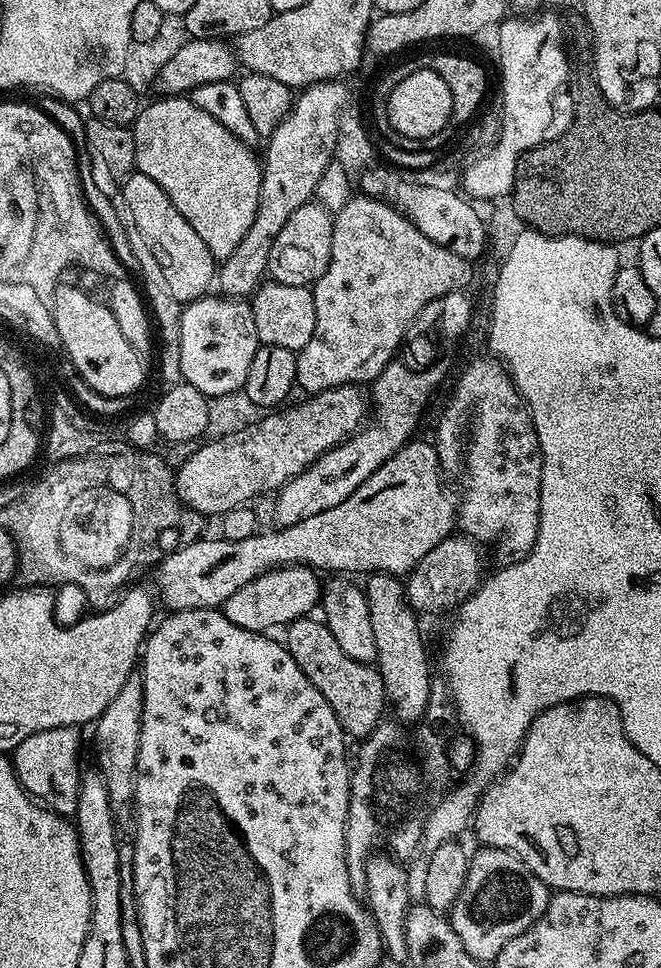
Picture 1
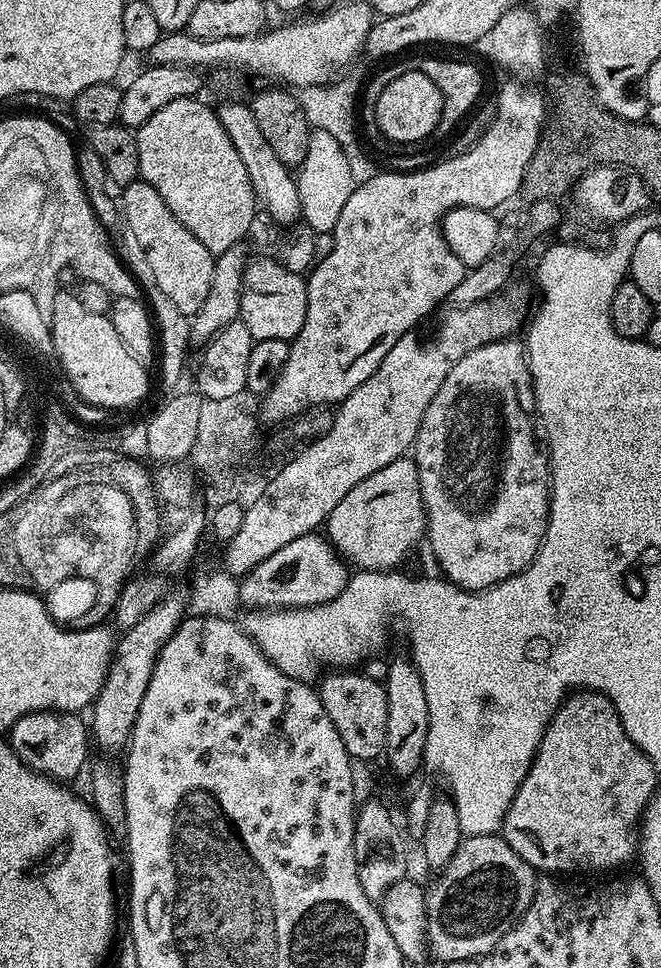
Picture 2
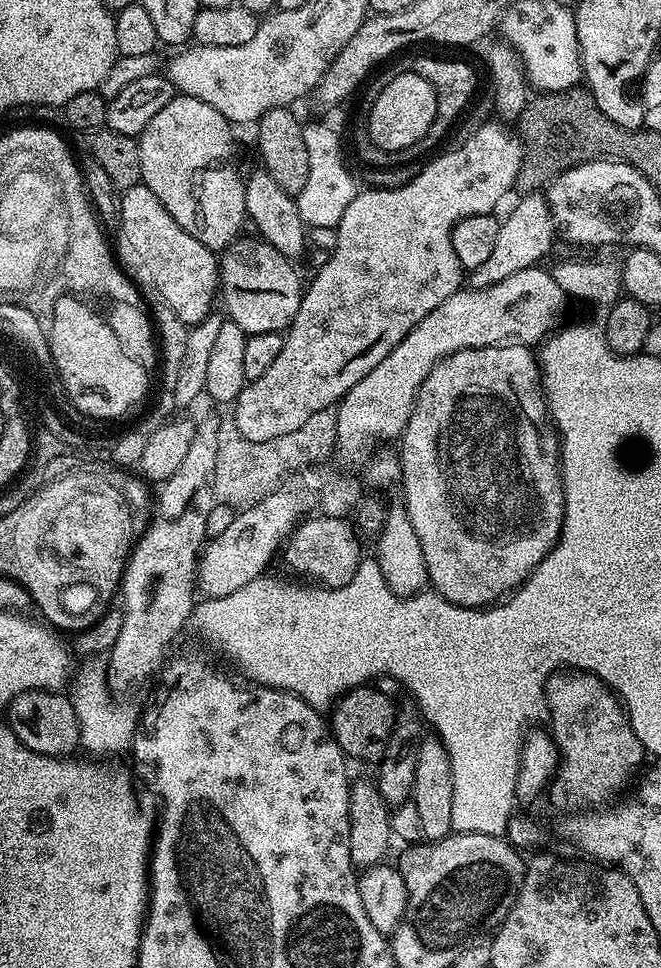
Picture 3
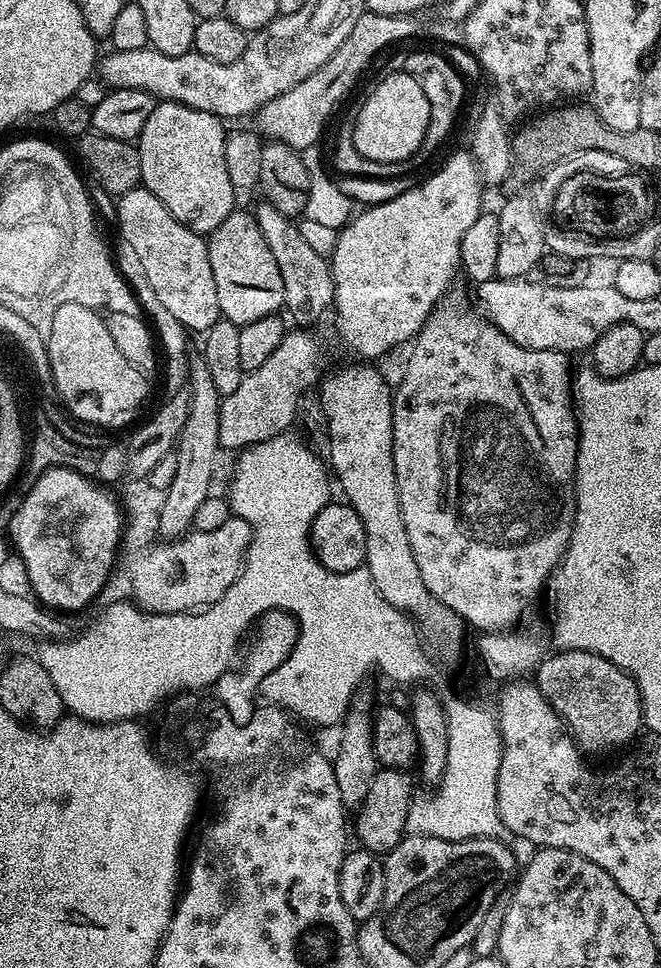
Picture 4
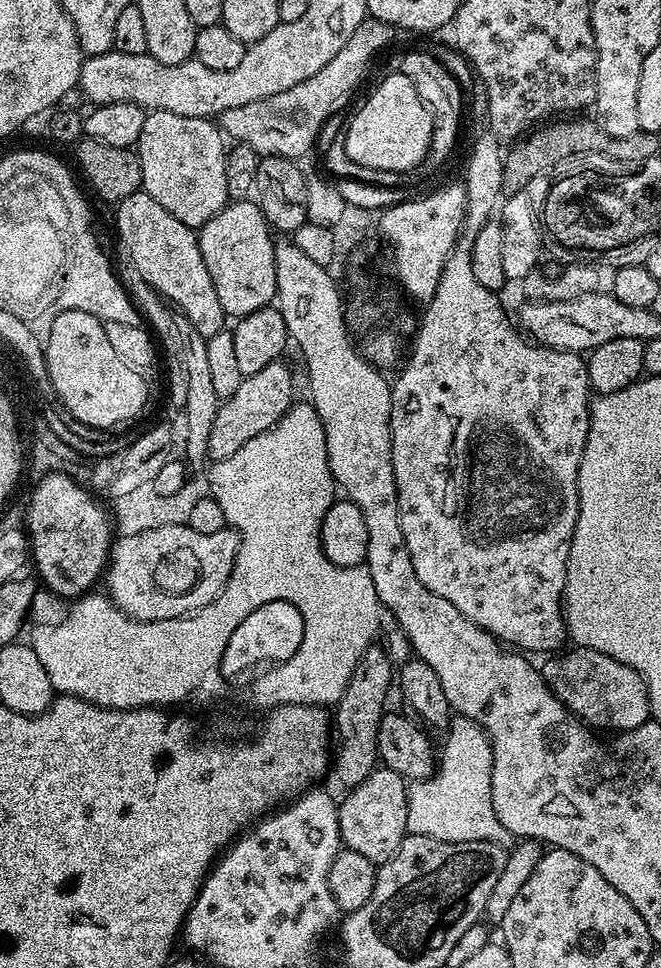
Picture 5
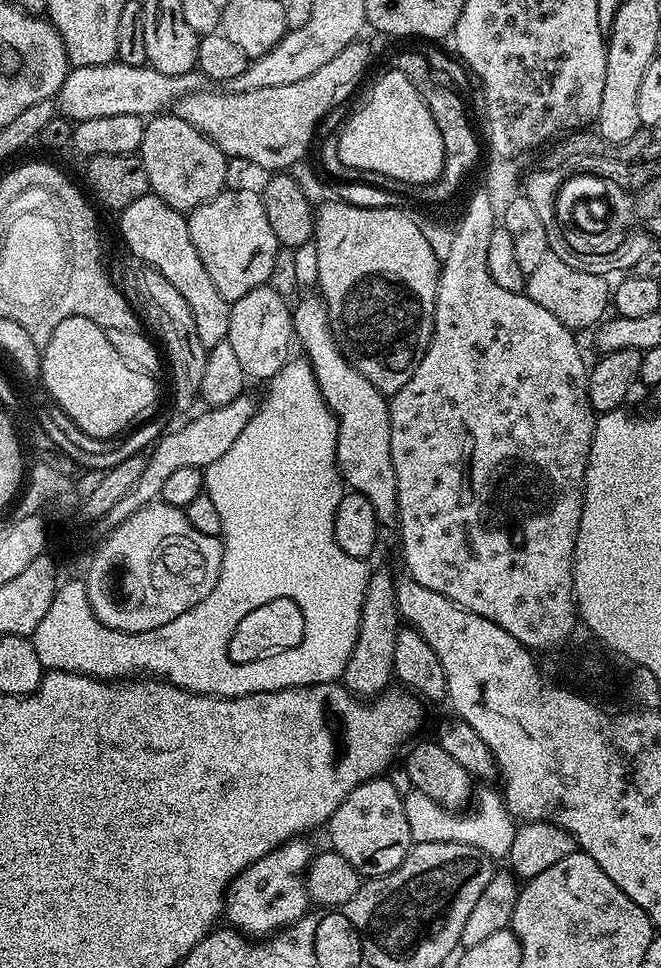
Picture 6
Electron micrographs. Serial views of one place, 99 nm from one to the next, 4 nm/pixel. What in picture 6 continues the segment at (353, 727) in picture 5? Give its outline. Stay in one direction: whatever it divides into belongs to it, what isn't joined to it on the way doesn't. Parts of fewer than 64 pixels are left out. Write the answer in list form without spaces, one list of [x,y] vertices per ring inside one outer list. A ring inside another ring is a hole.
[[[386,569],[369,571],[366,594],[362,598],[362,618],[358,622],[358,636],[350,650],[342,683],[353,696],[375,698],[389,687],[388,679],[394,673],[394,642],[402,626],[402,617],[396,601],[396,580]]]

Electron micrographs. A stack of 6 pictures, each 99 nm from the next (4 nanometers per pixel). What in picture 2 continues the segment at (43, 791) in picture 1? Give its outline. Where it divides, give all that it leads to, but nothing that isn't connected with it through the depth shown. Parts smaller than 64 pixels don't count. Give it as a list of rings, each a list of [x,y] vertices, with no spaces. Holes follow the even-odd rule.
[[[51,710],[47,712],[27,712],[25,716],[20,716],[18,722],[12,727],[10,733],[10,743],[13,750],[16,752],[16,756],[20,759],[22,763],[28,768],[33,768],[36,772],[40,772],[44,776],[50,776],[53,780],[57,782],[68,782],[71,781],[71,776],[76,776],[84,768],[84,763],[88,760],[88,744],[90,748],[90,728],[87,723],[84,724],[80,721],[81,717],[75,712],[53,712]]]

